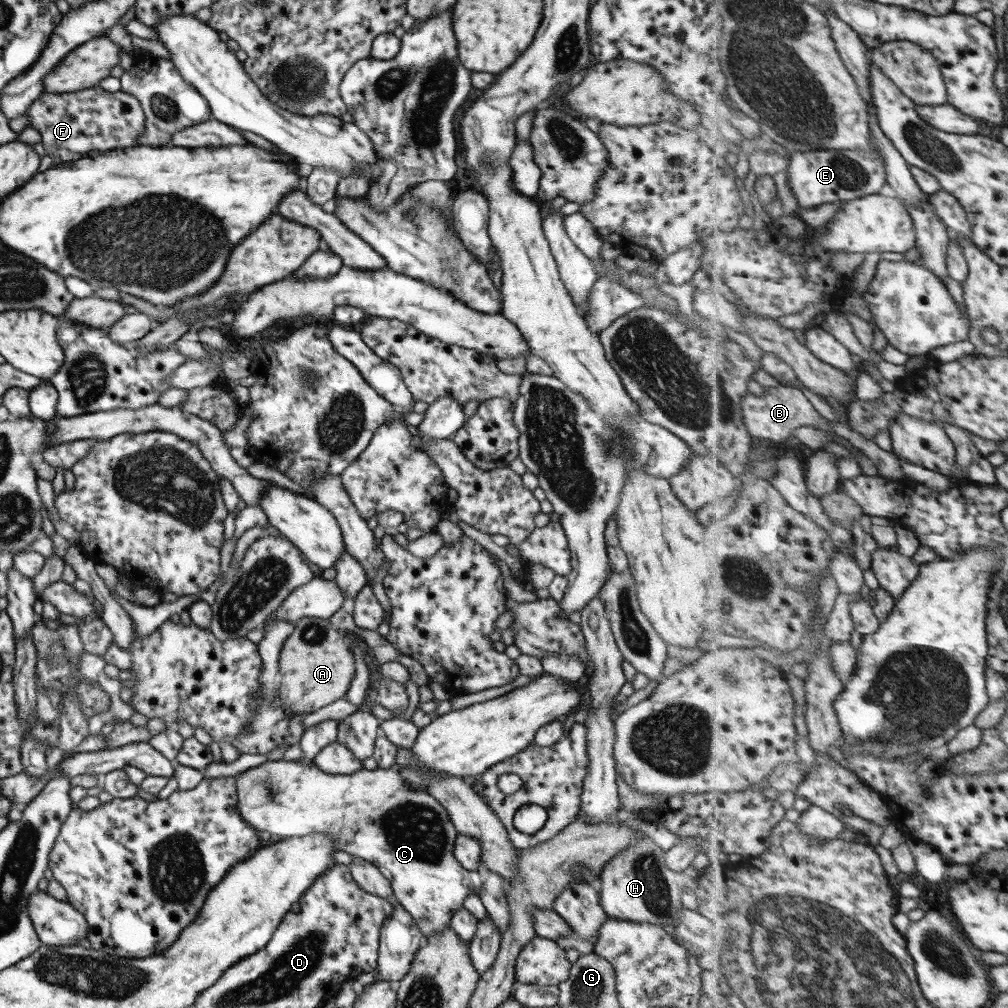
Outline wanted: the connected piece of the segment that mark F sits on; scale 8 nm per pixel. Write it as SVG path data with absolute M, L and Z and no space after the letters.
M100 86L68 93L42 92L41 96L32 102L25 111L30 120L29 126L40 134L42 146L46 149L46 155L53 158L54 166L61 163L75 161L86 157L93 152L102 152L115 149L124 149L137 146L143 136L145 115L139 106L138 100L133 94L122 92L106 92Z

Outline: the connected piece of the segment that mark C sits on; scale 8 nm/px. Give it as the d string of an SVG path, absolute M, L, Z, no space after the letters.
M299 760L286 761L266 761L258 766L252 767L242 774L236 776L236 796L237 796L237 808L240 816L256 831L269 832L271 835L278 835L281 839L293 838L294 836L304 837L306 834L325 834L325 836L331 836L333 838L332 843L336 850L342 852L348 852L356 857L363 858L365 861L374 863L378 870L390 881L393 890L393 898L395 901L404 906L404 910L410 913L410 916L414 918L416 926L420 928L420 932L426 937L432 936L432 934L440 934L448 928L451 923L451 918L456 910L460 910L463 907L463 902L466 900L466 896L470 894L480 894L482 890L482 876L480 872L469 871L454 858L454 845L457 838L457 831L454 829L454 824L446 812L446 808L438 802L430 793L424 790L414 790L410 788L404 778L400 776L400 772L396 768L377 768L374 770L368 770L362 768L358 772L352 772L352 774L326 774L322 772L314 764L306 764L306 762L299 762Z

